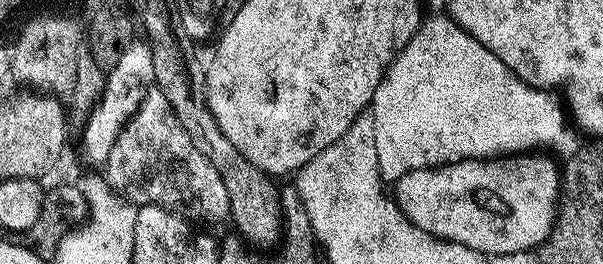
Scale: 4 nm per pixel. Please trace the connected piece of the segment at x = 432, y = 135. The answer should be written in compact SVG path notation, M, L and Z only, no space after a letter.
M447 19L440 21L421 20L420 28L408 40L406 47L397 53L388 70L385 71L383 79L378 83L378 87L372 96L370 112L374 121L374 143L378 147L378 163L380 164L380 176L385 182L394 183L399 180L403 173L408 173L411 169L435 169L438 165L450 165L453 161L478 161L481 159L491 159L494 157L506 157L509 155L524 155L529 151L536 151L539 145L552 145L555 141L560 141L564 137L564 123L560 115L560 109L551 101L549 94L543 89L536 89L534 86L523 81L518 75L514 75L474 35L470 35L462 28L448 22Z

